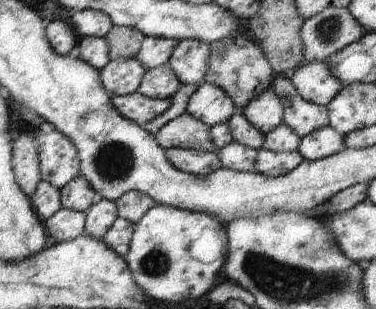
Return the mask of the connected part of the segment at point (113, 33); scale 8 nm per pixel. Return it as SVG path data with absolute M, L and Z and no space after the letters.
M114 25L105 35L109 47L109 58L111 60L119 57L124 59L136 58L144 38L145 35L134 27Z

